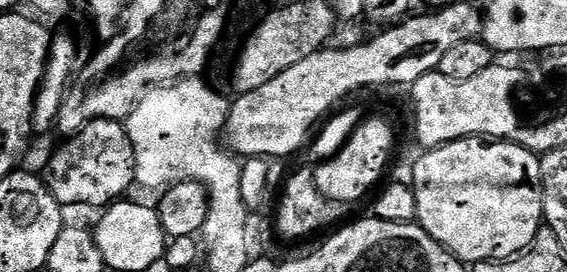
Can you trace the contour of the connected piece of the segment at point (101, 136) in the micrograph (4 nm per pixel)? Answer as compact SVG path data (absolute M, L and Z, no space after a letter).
M95 119L91 123L86 123L78 133L70 136L51 155L51 160L47 163L47 175L45 182L49 193L60 205L70 209L80 203L83 207L106 208L108 205L122 200L123 195L130 187L136 186L135 181L135 154L133 145L129 141L129 133L126 126L117 119Z

